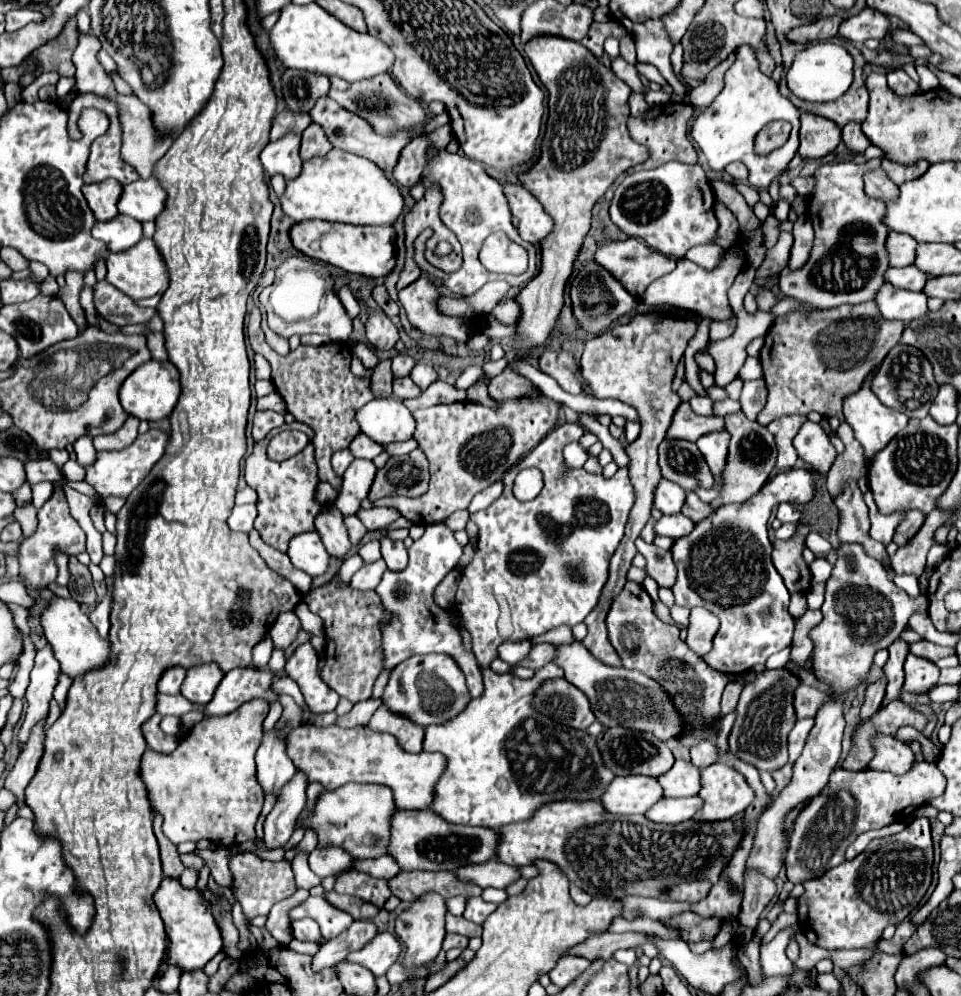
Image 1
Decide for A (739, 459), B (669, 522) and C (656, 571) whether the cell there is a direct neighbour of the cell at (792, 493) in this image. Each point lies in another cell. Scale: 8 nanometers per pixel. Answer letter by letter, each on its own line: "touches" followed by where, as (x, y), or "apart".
A: touches (749, 497)
B: touches (687, 533)
C: touches (675, 568)

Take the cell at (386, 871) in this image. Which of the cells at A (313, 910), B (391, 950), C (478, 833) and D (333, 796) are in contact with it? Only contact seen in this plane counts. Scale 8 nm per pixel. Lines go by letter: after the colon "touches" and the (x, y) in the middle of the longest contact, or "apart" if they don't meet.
A: apart
B: apart
C: touches (394, 861)
D: touches (370, 857)

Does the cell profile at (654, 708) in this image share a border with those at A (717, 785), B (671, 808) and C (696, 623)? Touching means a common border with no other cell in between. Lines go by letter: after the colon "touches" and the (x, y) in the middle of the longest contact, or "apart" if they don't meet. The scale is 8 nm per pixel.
A: apart
B: apart
C: apart

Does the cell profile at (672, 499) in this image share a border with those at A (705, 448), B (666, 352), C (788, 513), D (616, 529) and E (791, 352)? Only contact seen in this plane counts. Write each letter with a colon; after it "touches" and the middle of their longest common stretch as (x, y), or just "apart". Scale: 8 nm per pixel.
A: apart
B: touches (653, 492)
C: apart
D: apart
E: apart

